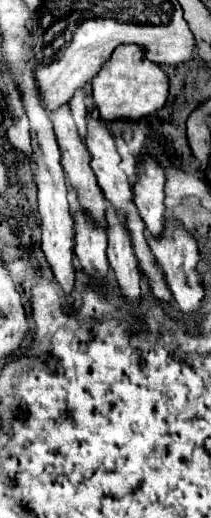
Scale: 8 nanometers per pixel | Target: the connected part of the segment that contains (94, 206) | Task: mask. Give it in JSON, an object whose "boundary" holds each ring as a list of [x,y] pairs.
{"boundary":[[[63,104],[63,108],[57,108],[55,112],[51,112],[51,122],[55,126],[55,136],[57,136],[57,142],[59,142],[59,148],[61,148],[61,166],[69,178],[69,184],[71,188],[77,192],[79,196],[79,202],[81,206],[89,212],[89,216],[93,220],[97,220],[99,224],[103,224],[103,228],[107,228],[107,222],[105,222],[105,208],[107,208],[107,202],[103,198],[103,192],[101,188],[97,186],[97,180],[95,180],[95,174],[89,166],[89,152],[77,132],[77,126],[73,122],[73,114],[71,114],[71,108],[69,104]]]}

